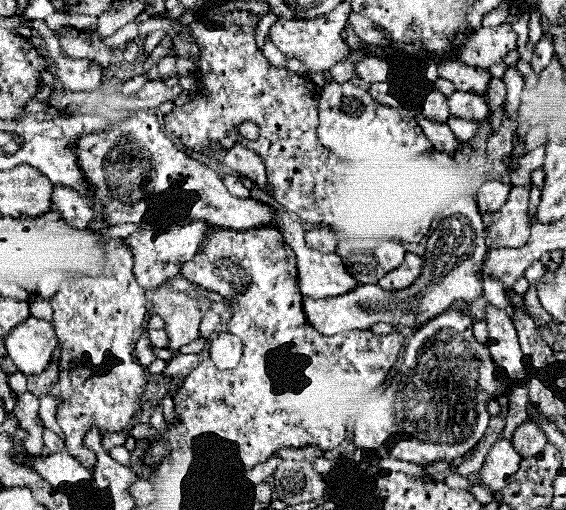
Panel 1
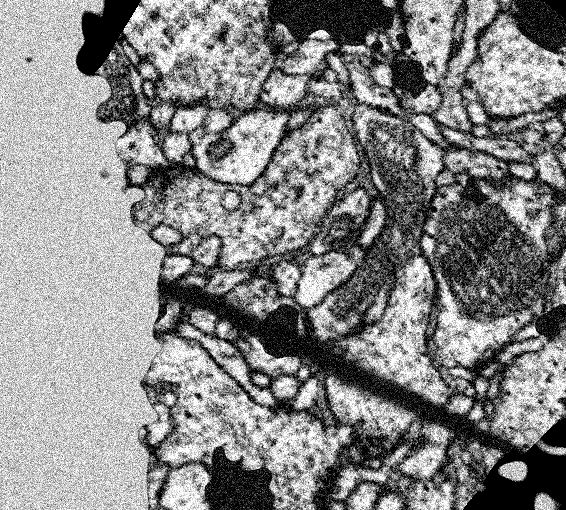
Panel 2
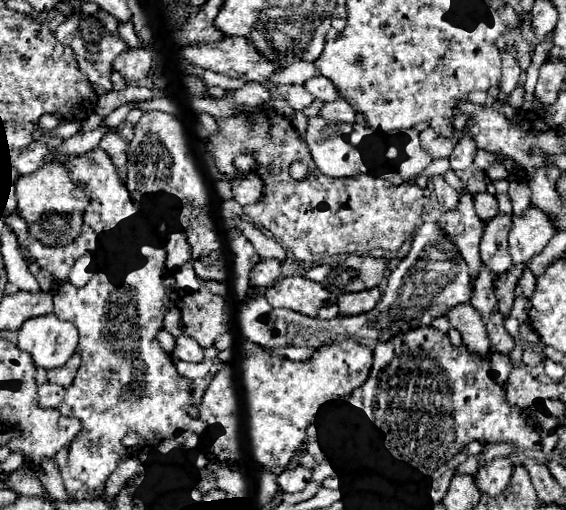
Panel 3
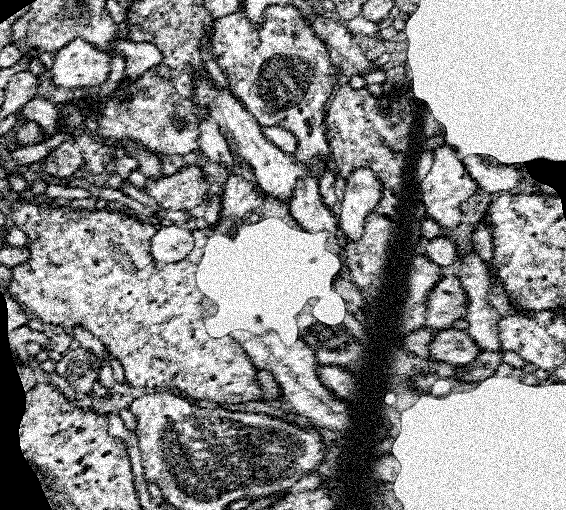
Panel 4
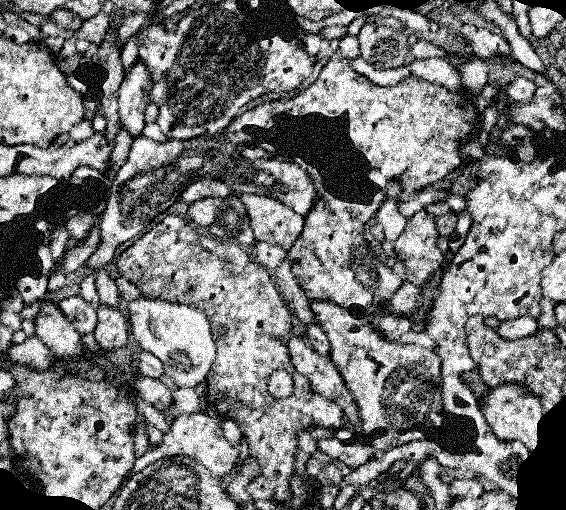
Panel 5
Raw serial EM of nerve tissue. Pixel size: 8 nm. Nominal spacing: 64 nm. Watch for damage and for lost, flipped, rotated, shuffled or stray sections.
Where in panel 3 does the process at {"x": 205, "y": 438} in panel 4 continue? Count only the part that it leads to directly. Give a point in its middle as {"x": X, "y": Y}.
{"x": 427, "y": 401}

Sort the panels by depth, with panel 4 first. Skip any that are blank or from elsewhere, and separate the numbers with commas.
4, 1, 5, 2, 3

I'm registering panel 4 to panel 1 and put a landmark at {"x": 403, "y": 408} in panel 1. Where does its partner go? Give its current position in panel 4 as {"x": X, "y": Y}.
{"x": 190, "y": 428}

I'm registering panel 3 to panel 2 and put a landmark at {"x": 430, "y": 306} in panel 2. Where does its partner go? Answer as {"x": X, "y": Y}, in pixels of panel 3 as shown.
{"x": 347, "y": 394}

